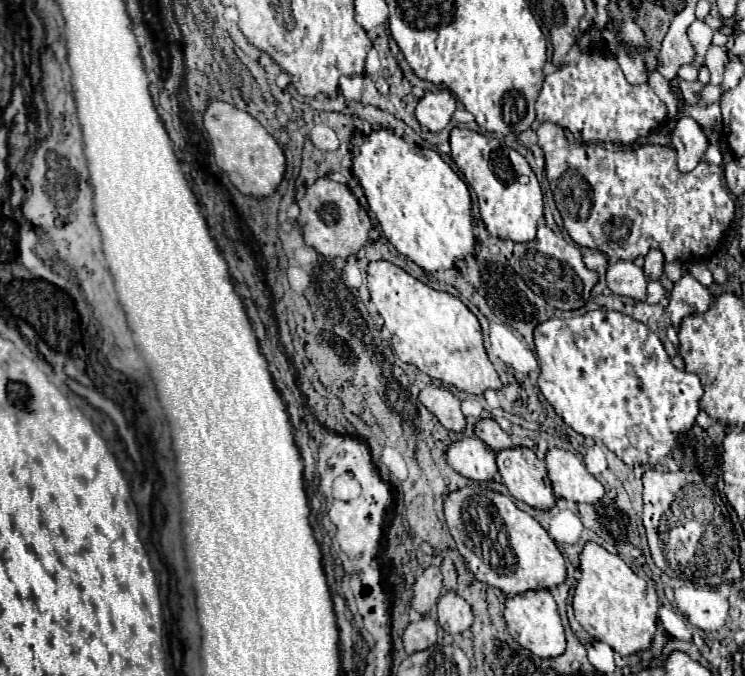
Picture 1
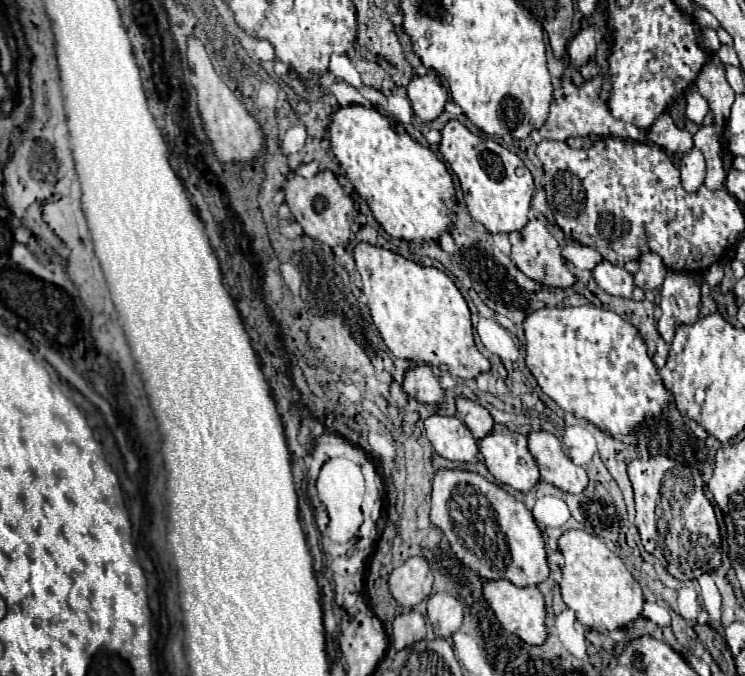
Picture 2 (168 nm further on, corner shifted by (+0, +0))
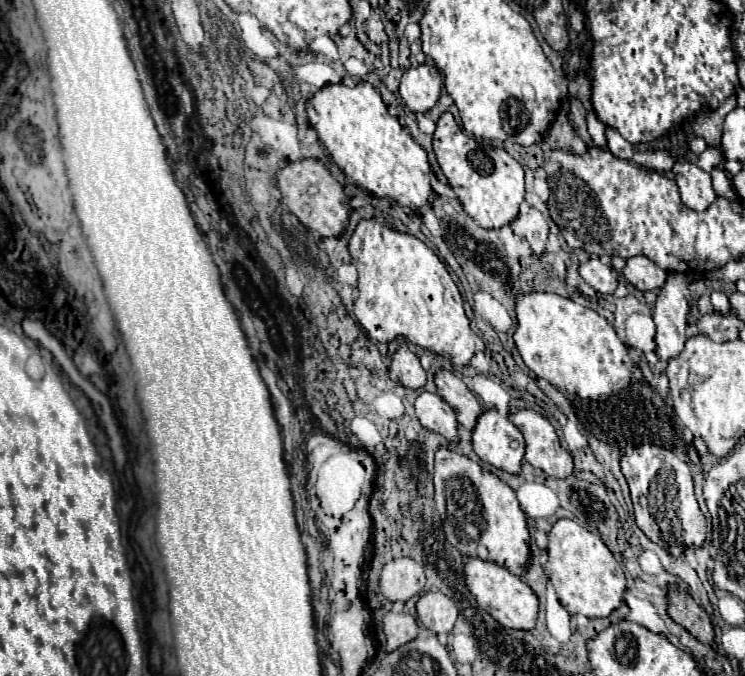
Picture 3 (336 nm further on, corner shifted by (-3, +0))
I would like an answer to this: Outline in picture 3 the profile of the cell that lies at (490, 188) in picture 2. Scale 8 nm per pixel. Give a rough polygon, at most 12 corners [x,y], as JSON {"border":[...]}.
{"border":[[451,112],[433,150],[463,210],[499,230],[525,200],[523,166]]}

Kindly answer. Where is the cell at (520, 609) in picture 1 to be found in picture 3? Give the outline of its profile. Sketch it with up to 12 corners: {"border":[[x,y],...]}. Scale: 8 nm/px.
{"border":[[465,558],[465,582],[501,626],[533,630],[539,598],[505,568]]}

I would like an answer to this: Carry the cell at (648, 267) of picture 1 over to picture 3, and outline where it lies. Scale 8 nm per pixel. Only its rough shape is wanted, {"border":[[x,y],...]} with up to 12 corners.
{"border":[[647,256],[627,260],[625,276],[641,292],[659,290],[667,272]]}

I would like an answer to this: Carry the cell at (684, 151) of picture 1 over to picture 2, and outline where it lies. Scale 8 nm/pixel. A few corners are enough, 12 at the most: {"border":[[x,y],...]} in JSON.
{"border":[[700,150],[680,160],[682,186],[696,192],[704,184],[706,162]]}

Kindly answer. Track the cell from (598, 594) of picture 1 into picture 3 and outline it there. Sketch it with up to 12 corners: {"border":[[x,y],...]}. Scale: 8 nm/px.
{"border":[[557,520],[549,580],[587,618],[625,604],[627,580],[603,540]]}

